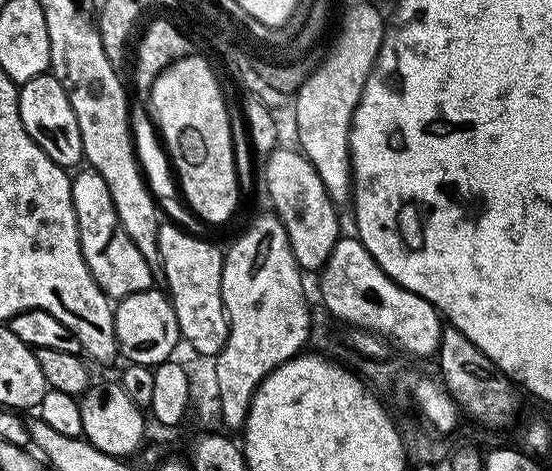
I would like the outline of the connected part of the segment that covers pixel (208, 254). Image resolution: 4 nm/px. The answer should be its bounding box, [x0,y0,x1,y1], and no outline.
[159,221,231,357]

